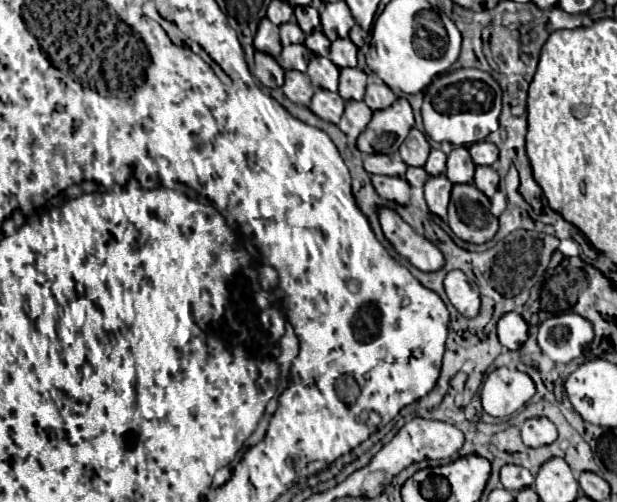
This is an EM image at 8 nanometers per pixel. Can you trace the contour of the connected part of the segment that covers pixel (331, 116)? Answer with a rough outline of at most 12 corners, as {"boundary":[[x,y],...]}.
{"boundary":[[316,89],[310,111],[336,125],[344,99],[328,89]]}

